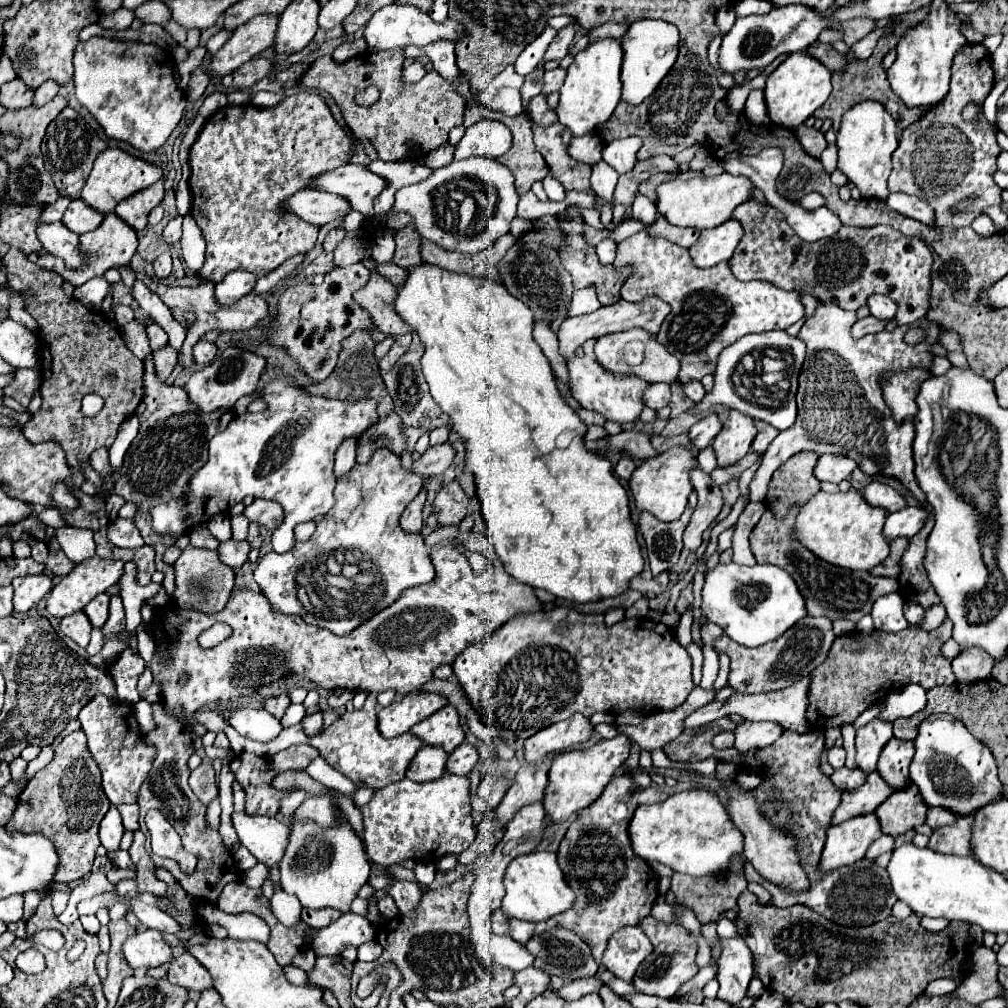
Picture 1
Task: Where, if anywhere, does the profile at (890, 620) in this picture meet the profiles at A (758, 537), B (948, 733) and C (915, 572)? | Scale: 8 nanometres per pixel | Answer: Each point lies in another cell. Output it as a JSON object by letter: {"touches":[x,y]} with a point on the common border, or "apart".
{"A":{"touches":[880,597]},"B":"apart","C":{"touches":[901,596]}}

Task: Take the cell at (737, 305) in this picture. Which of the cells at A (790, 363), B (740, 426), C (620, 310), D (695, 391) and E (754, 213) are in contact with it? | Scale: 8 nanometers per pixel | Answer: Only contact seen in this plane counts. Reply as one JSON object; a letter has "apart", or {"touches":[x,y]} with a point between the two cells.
{"A":{"touches":[741,338]},"B":"apart","C":{"touches":[658,298]},"D":{"touches":[691,379]},"E":{"touches":[760,280]}}

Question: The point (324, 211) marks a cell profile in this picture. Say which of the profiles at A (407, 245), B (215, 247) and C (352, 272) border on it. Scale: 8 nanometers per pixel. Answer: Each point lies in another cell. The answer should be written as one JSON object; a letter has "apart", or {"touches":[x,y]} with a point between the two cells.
{"A":"apart","B":{"touches":[297,214]},"C":"apart"}

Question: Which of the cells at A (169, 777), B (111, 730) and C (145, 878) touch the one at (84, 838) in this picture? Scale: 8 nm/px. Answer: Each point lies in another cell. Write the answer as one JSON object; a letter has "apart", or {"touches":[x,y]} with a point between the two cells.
{"A":"apart","B":{"touches":[97,765]},"C":"apart"}

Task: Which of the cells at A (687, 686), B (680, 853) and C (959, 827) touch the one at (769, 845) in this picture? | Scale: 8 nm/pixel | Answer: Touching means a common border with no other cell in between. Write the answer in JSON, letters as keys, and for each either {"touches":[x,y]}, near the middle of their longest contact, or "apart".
{"A":"apart","B":{"touches":[737,827]},"C":"apart"}

